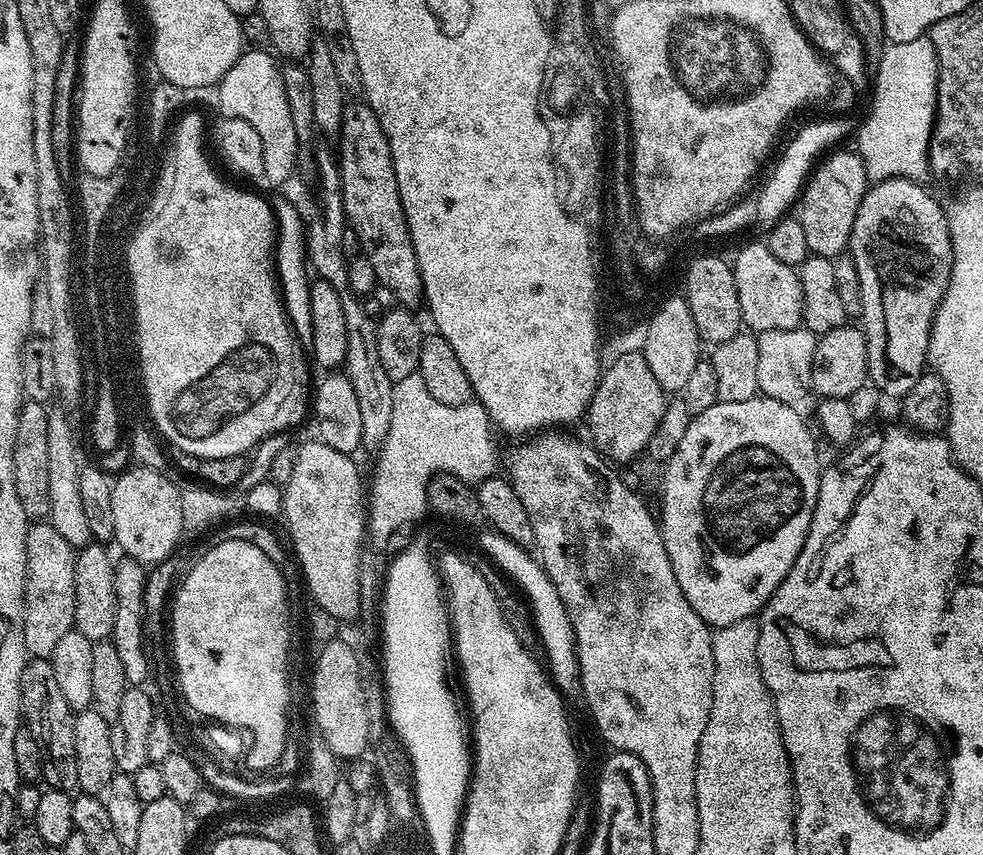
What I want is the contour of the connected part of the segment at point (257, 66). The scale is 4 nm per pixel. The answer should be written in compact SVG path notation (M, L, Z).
M246 50L230 66L218 85L220 91L220 116L250 122L262 138L263 183L284 184L296 168L296 154L302 137L294 132L290 118L290 105L286 103L286 90L282 90L281 65L275 64L264 50Z

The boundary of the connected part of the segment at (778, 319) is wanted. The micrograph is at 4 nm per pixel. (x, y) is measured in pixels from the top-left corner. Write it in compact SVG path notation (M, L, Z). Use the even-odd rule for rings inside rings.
M763 242L748 244L734 258L734 265L739 276L740 289L737 290L741 306L741 321L745 329L759 334L766 330L794 330L802 324L802 286L797 269L786 266L786 262L778 262L774 254Z

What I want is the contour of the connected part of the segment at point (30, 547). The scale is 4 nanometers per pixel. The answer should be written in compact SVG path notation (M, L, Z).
M36 522L26 534L26 582L24 583L24 641L29 657L51 657L54 646L67 632L73 631L74 618L74 566L77 549L72 548L50 522Z

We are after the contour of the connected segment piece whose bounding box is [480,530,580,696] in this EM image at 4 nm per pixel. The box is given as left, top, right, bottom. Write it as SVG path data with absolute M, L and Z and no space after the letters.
M487 530L480 536L480 548L493 560L495 567L509 581L514 582L515 587L526 597L531 609L531 620L537 632L540 646L546 650L546 666L549 677L557 691L563 695L580 692L580 664L576 658L575 640L573 638L573 626L566 614L565 604L558 595L557 587L550 582L543 565L529 549L518 546L510 538L506 538L501 532Z

